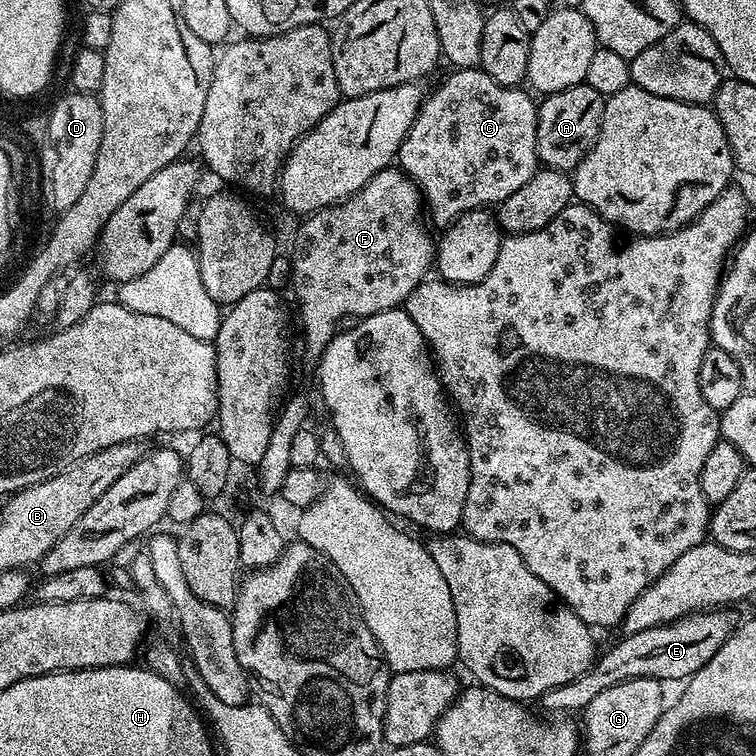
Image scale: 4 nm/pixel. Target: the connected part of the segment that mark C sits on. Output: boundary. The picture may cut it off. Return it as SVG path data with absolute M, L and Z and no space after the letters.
M479 67L452 70L449 73L449 76L433 92L431 89L427 93L424 103L420 105L420 113L414 118L398 153L400 171L406 173L416 183L416 187L420 189L421 197L426 201L427 211L428 208L432 211L432 220L434 223L440 224L439 226L447 226L467 212L500 205L503 200L510 198L510 194L514 194L514 190L522 190L522 186L526 186L526 182L530 182L530 178L538 170L538 157L536 155L536 139L538 138L537 101L535 99L532 101L523 92L525 90L523 87L507 88L498 82L494 82L494 78L490 78L490 74L486 74Z

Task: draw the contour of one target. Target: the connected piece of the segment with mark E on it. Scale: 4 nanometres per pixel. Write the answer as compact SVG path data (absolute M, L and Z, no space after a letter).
M731 611L691 612L688 616L681 616L673 624L621 635L621 640L613 648L608 648L605 652L603 649L592 661L592 665L578 678L574 678L574 682L566 682L566 686L556 687L544 693L540 704L552 711L549 712L552 714L576 714L587 708L590 702L594 702L594 698L598 698L602 690L610 690L610 686L627 680L650 678L661 682L687 681L699 668L706 666L710 658L714 658L716 651L732 635L734 623L732 624L732 616L728 612Z

